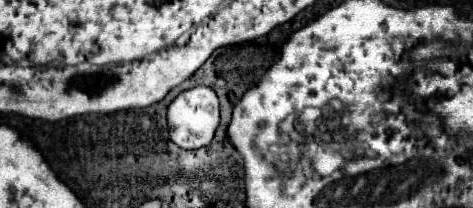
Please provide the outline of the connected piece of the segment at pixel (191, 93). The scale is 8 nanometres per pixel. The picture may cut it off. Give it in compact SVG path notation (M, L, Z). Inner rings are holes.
M193 86L181 92L167 108L169 138L181 148L203 148L213 140L213 134L219 126L219 100L217 94L207 86Z

